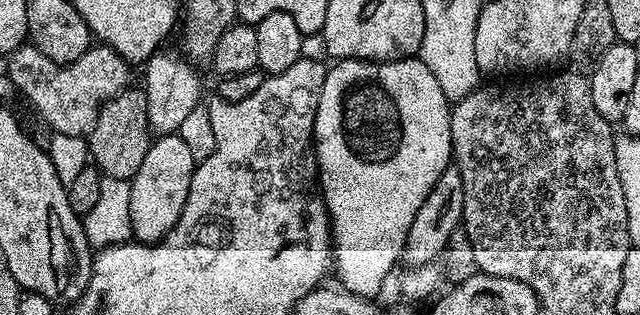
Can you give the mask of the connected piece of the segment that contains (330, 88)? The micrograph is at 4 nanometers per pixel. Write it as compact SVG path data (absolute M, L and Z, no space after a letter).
M421 58L404 60L338 60L335 68L331 67L324 78L324 86L320 90L320 102L314 119L314 151L318 161L318 178L322 200L326 204L326 213L330 216L332 229L332 264L338 268L338 276L342 279L341 287L348 292L367 298L374 298L382 288L382 283L390 276L394 263L402 260L402 248L406 245L408 230L412 230L412 218L416 218L416 210L424 206L424 198L432 194L432 186L436 186L436 178L451 167L452 149L450 147L450 110L451 101L447 100L444 90L436 82L436 74L424 66Z

